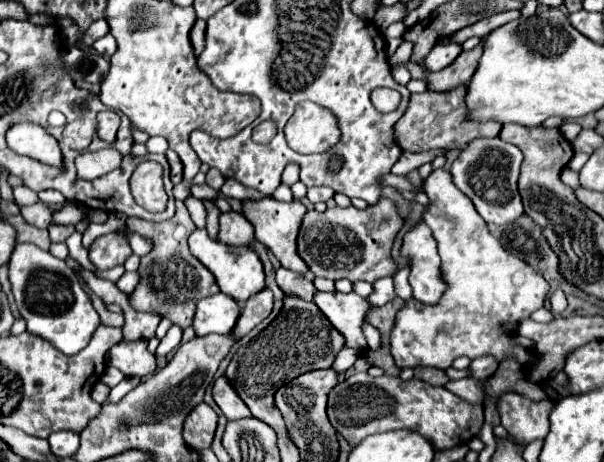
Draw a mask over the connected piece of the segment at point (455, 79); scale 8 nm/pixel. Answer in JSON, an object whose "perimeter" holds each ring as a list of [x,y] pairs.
{"perimeter":[[[482,43],[478,47],[474,47],[474,51],[462,51],[460,57],[450,63],[448,67],[444,67],[442,71],[436,71],[436,73],[426,73],[422,71],[418,64],[409,61],[407,68],[410,72],[411,77],[414,79],[422,79],[428,83],[428,89],[430,91],[452,91],[460,85],[466,85],[478,65],[478,59],[482,55]]]}

